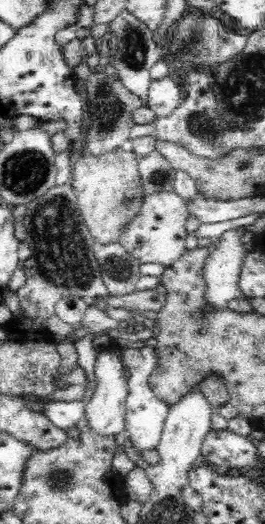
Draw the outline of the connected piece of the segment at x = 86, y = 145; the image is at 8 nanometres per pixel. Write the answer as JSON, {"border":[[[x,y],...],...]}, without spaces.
{"border":[[[92,72],[86,82],[86,106],[90,113],[90,127],[73,142],[71,153],[73,158],[82,155],[104,155],[121,146],[128,146],[131,137],[131,127],[135,124],[133,113],[144,106],[140,97],[128,91],[118,76],[108,76],[106,72]]]}

